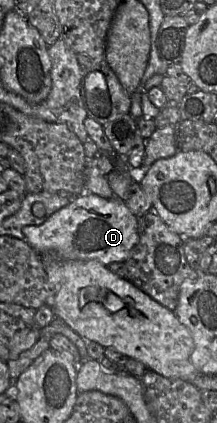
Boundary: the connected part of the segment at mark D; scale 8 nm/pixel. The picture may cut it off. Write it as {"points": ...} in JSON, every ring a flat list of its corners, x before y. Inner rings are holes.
{"points":[[84,192,70,200,38,226,25,226,21,229,26,242,42,257,53,256,61,260,97,260,105,266,114,262,125,262,138,243,138,217,125,205,124,201,112,197,103,198]]}

